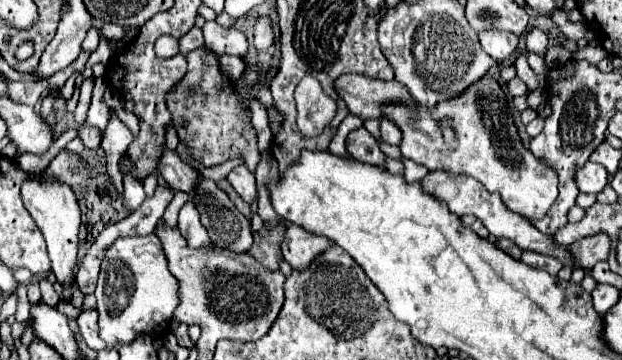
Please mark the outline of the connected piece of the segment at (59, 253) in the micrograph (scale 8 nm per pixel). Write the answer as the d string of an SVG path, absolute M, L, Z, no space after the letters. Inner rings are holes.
M28 180L22 186L22 200L30 216L34 218L36 226L42 230L44 240L48 244L48 254L52 260L52 270L58 278L58 282L66 290L74 290L74 270L78 264L78 230L82 224L82 210L78 206L78 200L74 198L72 190L66 184L60 184L56 180Z

